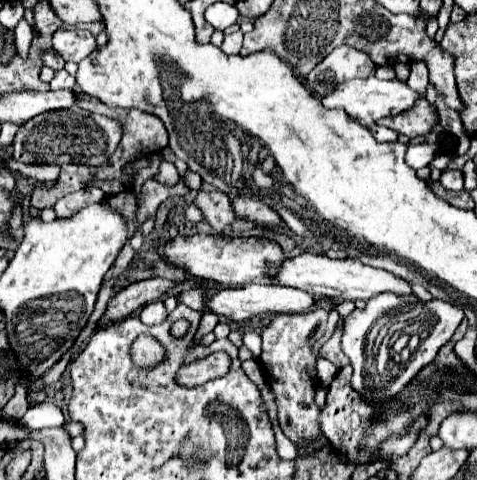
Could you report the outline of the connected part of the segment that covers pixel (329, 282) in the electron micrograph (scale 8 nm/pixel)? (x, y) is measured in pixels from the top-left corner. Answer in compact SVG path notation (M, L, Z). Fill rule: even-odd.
M302 251L296 257L284 259L278 273L272 275L272 281L276 285L284 285L284 287L294 287L294 289L302 289L306 293L310 293L314 299L338 299L338 301L368 301L378 293L384 291L392 291L398 295L410 295L410 283L406 283L404 279L384 271L384 269L376 269L376 267L368 267L364 263L360 263L360 259L330 259L328 255L316 255L310 251Z

